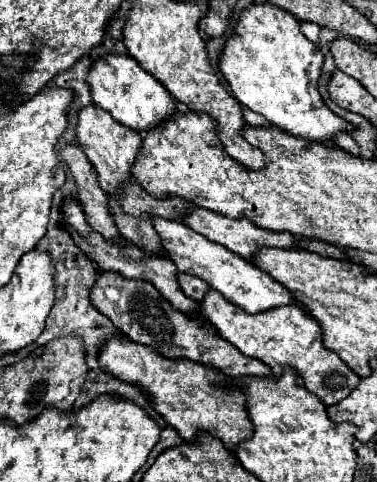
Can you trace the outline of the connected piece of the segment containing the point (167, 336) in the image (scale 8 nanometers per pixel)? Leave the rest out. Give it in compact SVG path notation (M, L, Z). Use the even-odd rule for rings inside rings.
M102 272L90 292L90 300L114 322L116 328L120 328L124 336L128 336L132 342L158 350L158 354L166 358L190 358L202 364L212 364L230 378L266 378L272 374L270 366L238 352L238 348L218 336L214 328L204 328L204 324L194 322L190 316L176 310L150 282L126 280L118 272Z

